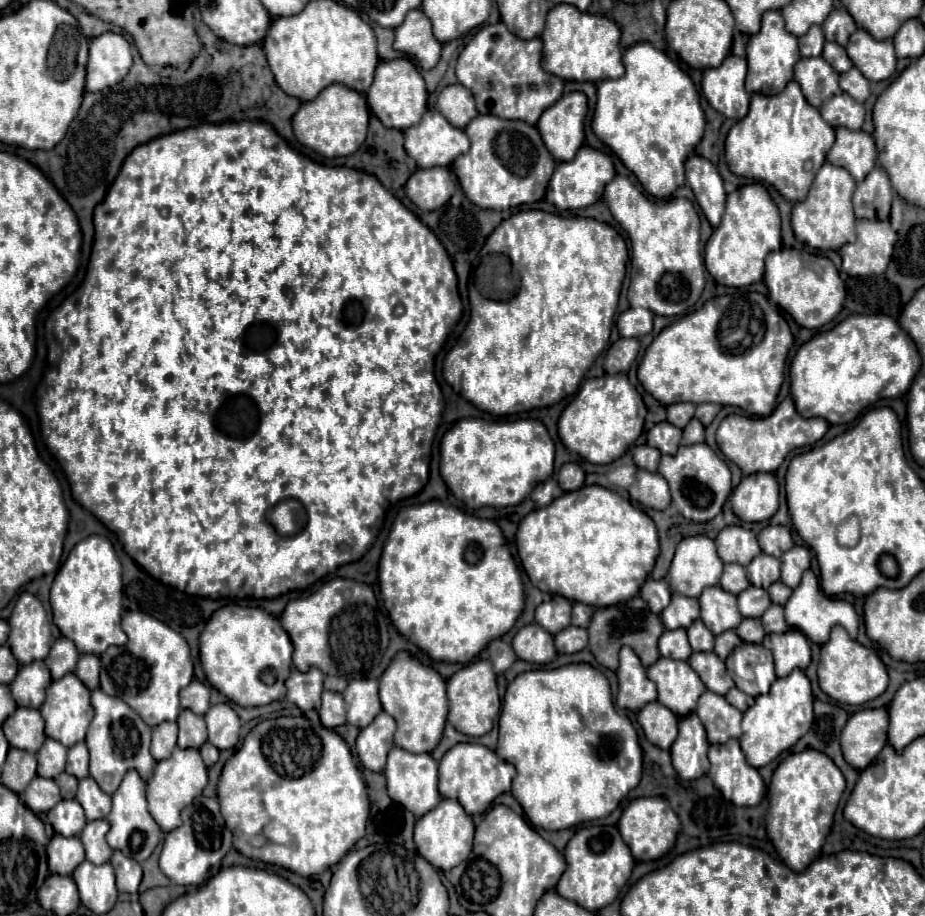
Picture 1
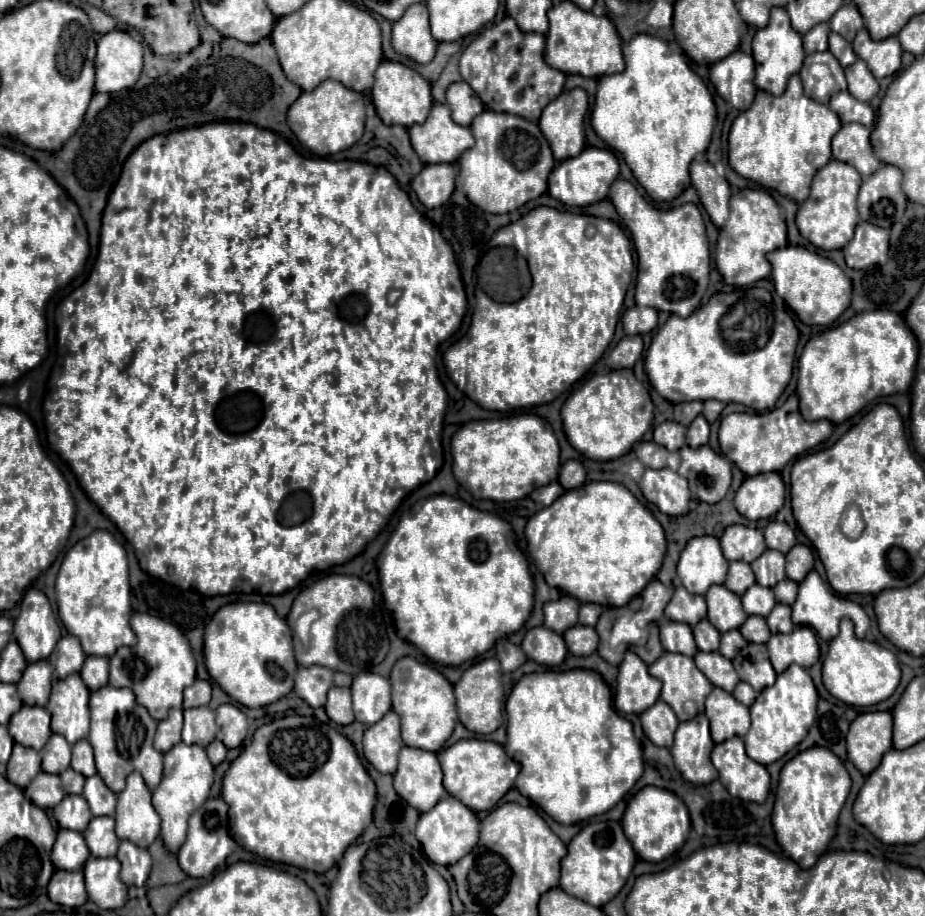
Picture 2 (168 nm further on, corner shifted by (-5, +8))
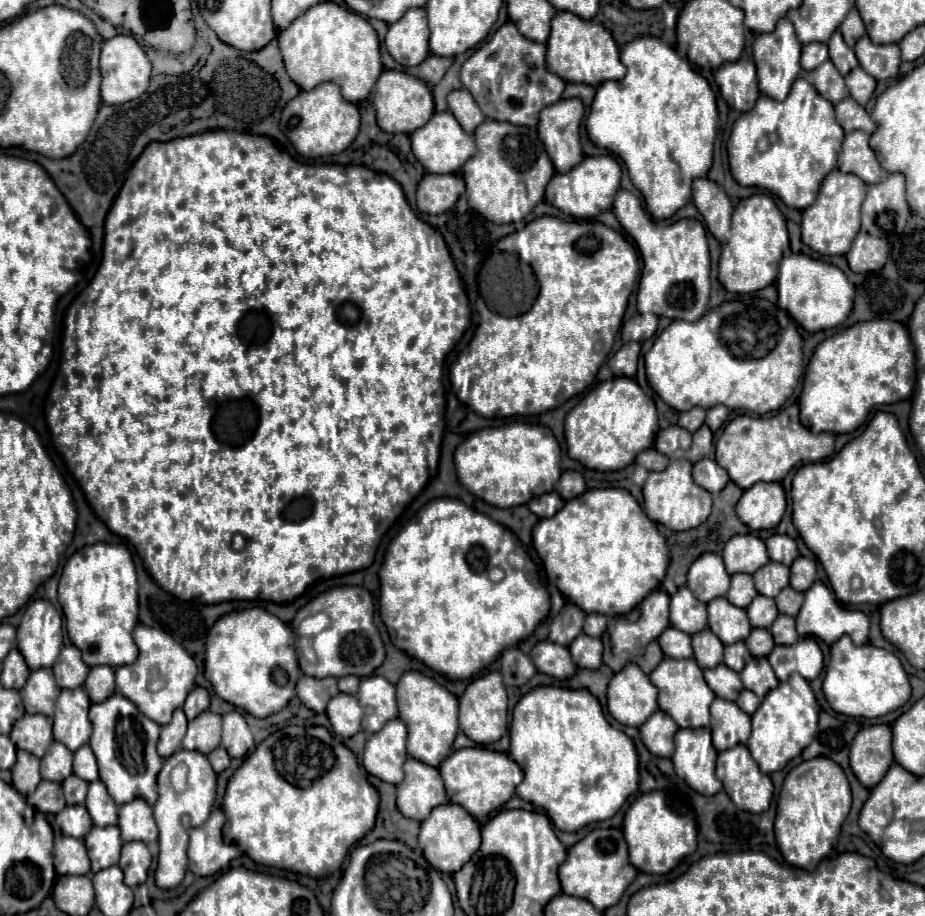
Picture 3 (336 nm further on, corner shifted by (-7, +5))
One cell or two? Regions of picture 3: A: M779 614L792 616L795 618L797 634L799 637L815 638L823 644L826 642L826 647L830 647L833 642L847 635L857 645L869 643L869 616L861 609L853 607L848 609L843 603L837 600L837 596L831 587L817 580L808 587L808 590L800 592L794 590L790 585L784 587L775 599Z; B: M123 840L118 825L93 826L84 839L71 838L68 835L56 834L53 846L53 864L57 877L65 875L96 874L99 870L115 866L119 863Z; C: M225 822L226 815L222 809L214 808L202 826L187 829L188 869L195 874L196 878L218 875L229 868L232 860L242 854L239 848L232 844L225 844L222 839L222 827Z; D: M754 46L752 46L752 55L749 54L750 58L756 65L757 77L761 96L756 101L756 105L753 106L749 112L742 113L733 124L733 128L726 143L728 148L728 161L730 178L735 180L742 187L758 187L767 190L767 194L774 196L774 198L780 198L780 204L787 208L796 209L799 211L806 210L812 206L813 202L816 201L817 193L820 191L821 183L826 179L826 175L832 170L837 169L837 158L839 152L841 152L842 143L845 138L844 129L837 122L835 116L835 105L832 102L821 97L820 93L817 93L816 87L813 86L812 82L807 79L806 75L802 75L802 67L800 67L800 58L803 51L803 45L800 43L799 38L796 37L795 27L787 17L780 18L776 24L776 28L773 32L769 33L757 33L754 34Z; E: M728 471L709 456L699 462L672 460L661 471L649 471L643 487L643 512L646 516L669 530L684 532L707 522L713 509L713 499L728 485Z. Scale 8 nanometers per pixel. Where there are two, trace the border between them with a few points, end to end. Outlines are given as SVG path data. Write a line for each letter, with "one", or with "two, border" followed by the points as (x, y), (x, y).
A: two, border (803, 592), (803, 601), (795, 619)
B: two, border (83, 839), (88, 856), (91, 873)
C: one
D: two, border (802, 75), (791, 84), (787, 95), (782, 100), (777, 100), (763, 93), (761, 94)
E: two, border (693, 463), (691, 472), (693, 480), (714, 497)

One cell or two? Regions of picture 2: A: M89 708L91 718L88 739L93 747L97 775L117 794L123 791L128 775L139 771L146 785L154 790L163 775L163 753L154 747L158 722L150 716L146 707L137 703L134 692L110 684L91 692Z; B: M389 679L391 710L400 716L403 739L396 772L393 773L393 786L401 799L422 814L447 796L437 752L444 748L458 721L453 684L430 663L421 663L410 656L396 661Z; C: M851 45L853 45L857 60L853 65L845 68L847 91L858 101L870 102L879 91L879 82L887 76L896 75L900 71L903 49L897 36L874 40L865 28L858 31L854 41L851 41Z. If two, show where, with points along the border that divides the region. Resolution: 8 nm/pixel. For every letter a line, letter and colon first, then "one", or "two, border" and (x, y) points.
A: one
B: two, border (403, 744), (431, 750), (436, 753)
C: two, border (857, 58), (861, 58), (865, 62), (868, 70), (879, 81)

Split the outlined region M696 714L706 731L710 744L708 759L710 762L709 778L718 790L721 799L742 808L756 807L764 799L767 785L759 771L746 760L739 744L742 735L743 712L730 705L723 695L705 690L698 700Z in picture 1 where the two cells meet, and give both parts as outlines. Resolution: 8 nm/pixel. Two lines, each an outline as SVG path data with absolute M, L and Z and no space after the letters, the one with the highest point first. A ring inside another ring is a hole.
M705 690L698 700L696 714L703 723L709 744L740 739L743 712L730 705L723 695Z
M729 739L729 742L722 744L710 744L708 759L710 762L708 776L721 799L727 800L732 805L742 806L742 808L756 807L764 799L767 785L758 769L746 760L738 739Z

